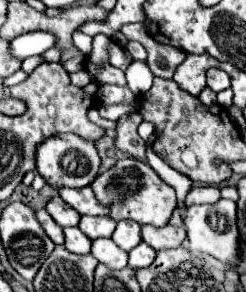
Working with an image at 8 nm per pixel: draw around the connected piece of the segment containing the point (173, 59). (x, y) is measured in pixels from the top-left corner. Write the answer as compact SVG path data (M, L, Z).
M126 24L120 28L120 32L128 40L138 40L147 51L147 64L152 70L154 76L160 78L172 78L176 68L186 60L186 52L174 48L174 46L161 44L157 42L146 30L142 24Z

